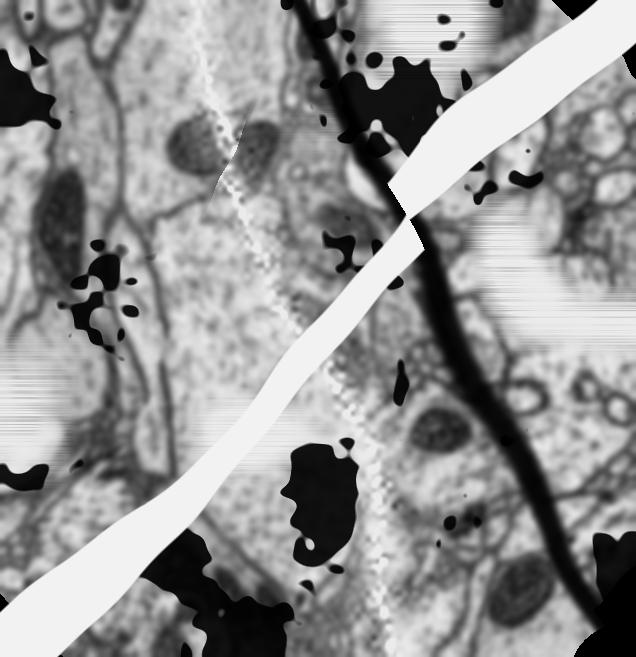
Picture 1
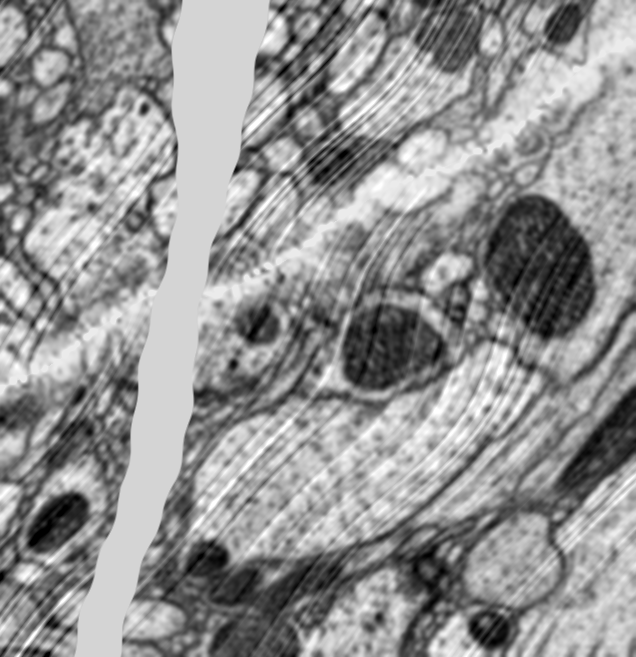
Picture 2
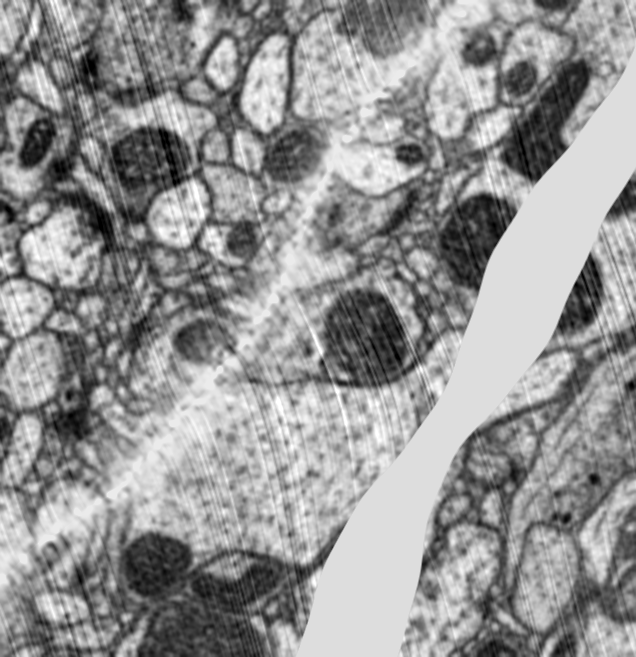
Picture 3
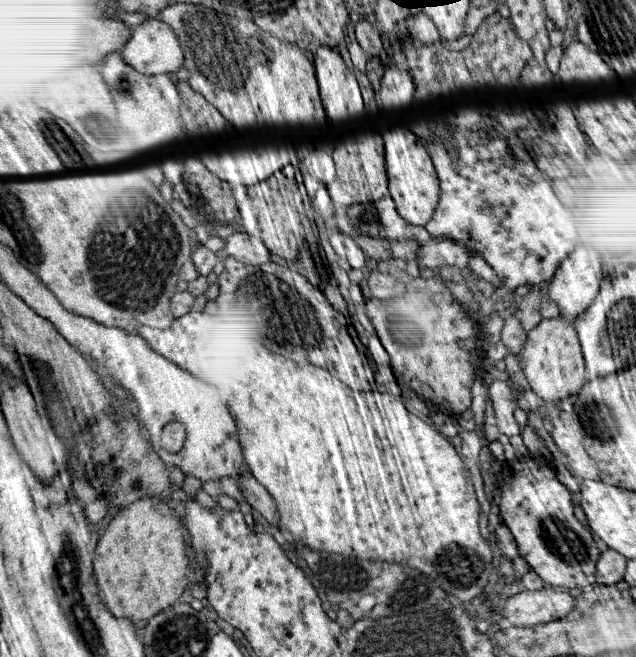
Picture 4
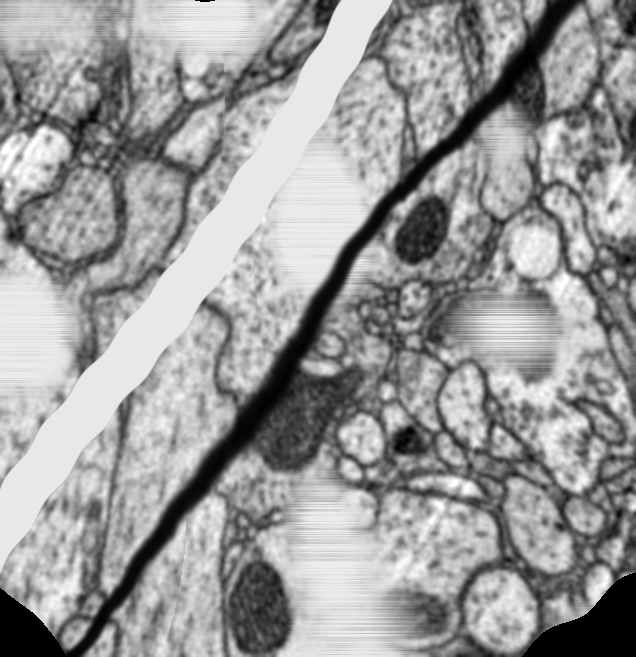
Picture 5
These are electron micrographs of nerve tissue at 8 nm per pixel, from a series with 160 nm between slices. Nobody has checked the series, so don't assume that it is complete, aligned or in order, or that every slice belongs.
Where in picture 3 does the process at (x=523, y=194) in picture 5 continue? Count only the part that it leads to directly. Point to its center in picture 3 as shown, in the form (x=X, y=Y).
(x=30, y=377)

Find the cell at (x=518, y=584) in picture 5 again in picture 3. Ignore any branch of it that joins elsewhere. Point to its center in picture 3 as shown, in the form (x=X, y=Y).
(x=263, y=99)

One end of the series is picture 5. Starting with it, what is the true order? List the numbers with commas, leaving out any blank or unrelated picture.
5, 1, 2, 4, 3

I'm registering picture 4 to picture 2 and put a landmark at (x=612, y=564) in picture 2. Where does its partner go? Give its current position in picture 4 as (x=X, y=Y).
(x=48, y=569)

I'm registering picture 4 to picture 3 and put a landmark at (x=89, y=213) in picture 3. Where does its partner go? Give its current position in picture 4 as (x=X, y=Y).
(x=508, y=202)

